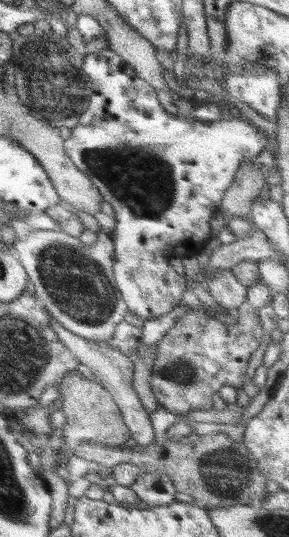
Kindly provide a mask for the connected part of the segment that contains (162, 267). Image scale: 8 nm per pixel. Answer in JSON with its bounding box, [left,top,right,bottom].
[63,51,269,320]

